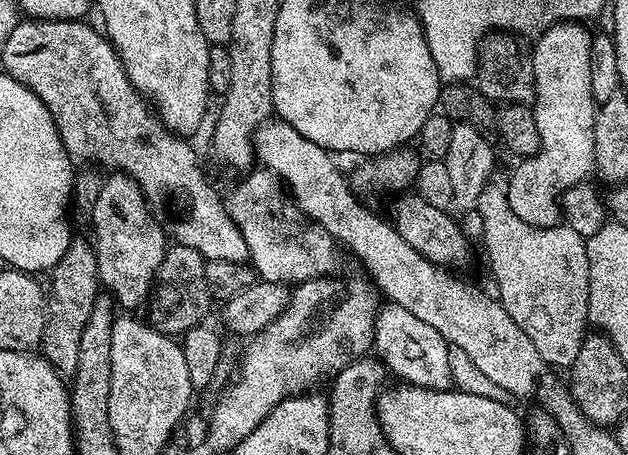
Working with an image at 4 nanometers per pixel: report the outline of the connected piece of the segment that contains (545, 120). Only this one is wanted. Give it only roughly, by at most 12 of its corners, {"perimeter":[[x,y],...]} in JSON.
{"perimeter":[[554,23],[529,52],[540,147],[507,196],[534,227],[595,166],[592,32]]}

